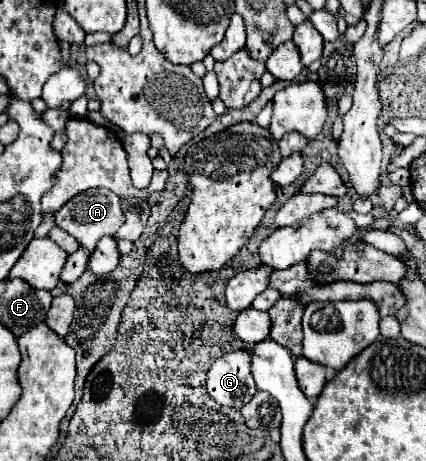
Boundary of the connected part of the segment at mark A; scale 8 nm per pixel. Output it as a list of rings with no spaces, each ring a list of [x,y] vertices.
[[[92,188],[88,192],[76,194],[72,200],[68,200],[68,204],[64,204],[64,208],[60,208],[54,214],[54,218],[56,218],[56,226],[66,230],[70,236],[74,236],[88,252],[94,252],[96,242],[100,238],[114,236],[118,228],[124,224],[124,214],[120,210],[120,198],[106,188]]]

